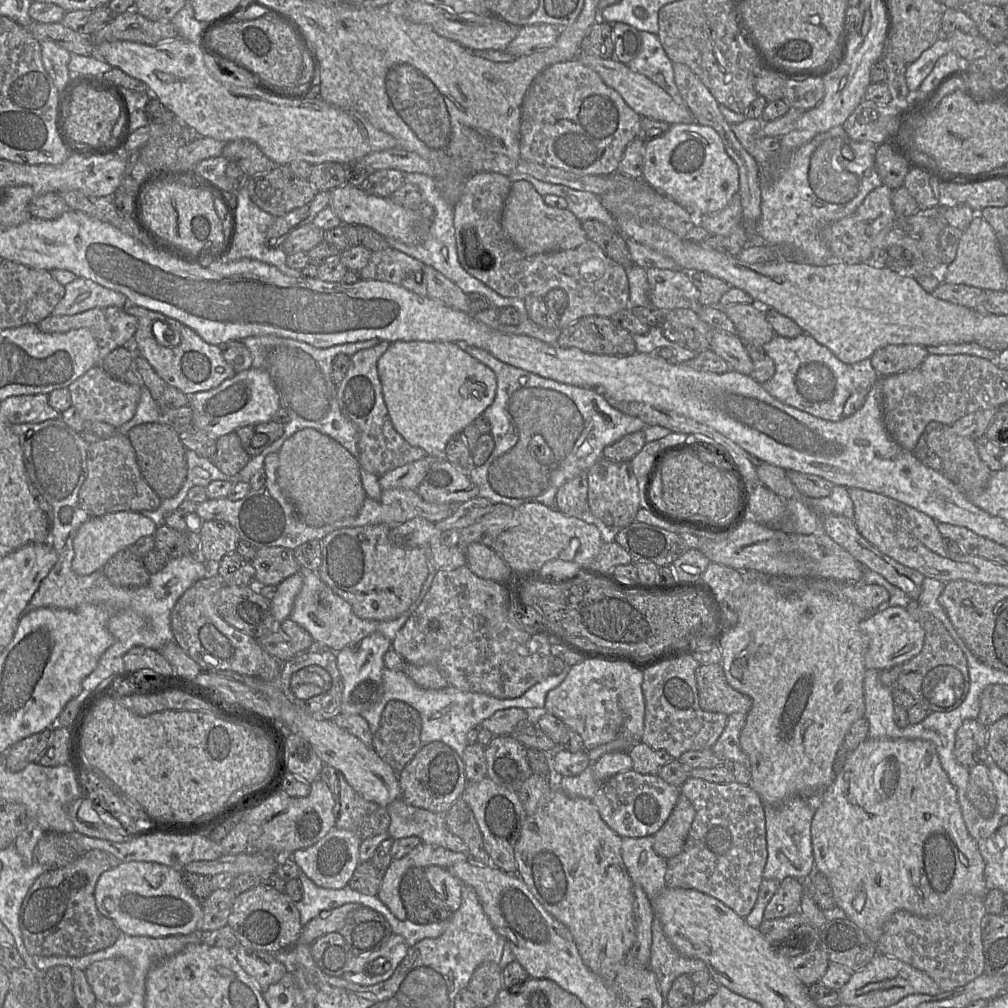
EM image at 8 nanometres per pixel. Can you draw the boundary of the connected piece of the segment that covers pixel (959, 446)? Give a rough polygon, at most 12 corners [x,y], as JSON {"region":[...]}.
{"region":[[937,422],[925,429],[940,472],[967,495],[992,471],[976,441]]}

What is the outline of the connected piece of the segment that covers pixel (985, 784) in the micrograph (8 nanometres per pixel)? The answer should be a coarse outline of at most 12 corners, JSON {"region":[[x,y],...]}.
{"region":[[987,764],[970,768],[966,795],[982,817],[997,797]]}

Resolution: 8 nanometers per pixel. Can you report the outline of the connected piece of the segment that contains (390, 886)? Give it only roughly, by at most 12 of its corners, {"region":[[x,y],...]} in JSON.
{"region":[[408,857],[392,860],[378,898],[399,920],[407,920],[400,882],[414,867]]}

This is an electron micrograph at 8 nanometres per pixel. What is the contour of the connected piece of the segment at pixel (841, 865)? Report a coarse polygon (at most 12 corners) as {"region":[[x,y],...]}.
{"region":[[871,739],[821,793],[815,870],[876,945],[985,897],[935,745]]}

